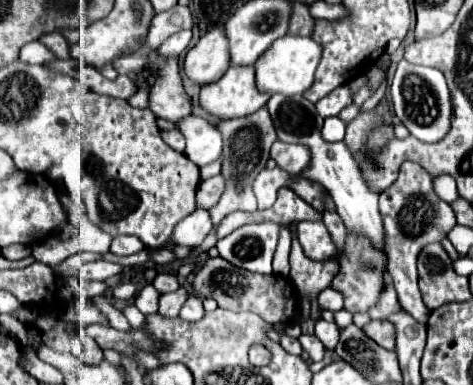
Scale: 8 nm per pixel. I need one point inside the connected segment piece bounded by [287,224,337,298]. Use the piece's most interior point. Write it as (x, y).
(309, 277)

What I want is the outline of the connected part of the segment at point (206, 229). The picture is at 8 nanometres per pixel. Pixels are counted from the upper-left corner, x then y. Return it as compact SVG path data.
M195 210L193 214L189 214L187 218L183 218L173 234L171 234L171 242L175 246L189 246L189 248L195 248L203 242L203 238L211 232L213 224L211 224L211 218L209 218L209 212L207 210Z

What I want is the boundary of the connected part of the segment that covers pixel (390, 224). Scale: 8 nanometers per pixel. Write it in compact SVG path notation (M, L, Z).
M415 162L401 164L395 184L379 196L379 212L383 216L385 228L385 254L389 258L389 274L397 290L399 304L417 322L425 324L429 318L429 308L423 304L421 292L417 288L417 256L427 244L441 242L457 226L455 212L451 204L435 194L433 176Z

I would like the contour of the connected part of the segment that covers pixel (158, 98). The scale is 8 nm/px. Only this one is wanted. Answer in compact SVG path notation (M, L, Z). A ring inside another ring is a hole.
M155 52L149 56L149 68L159 64L159 72L155 80L151 82L151 110L169 120L169 122L181 122L187 116L193 116L193 106L191 100L181 84L181 74L177 60L167 60L163 62Z

